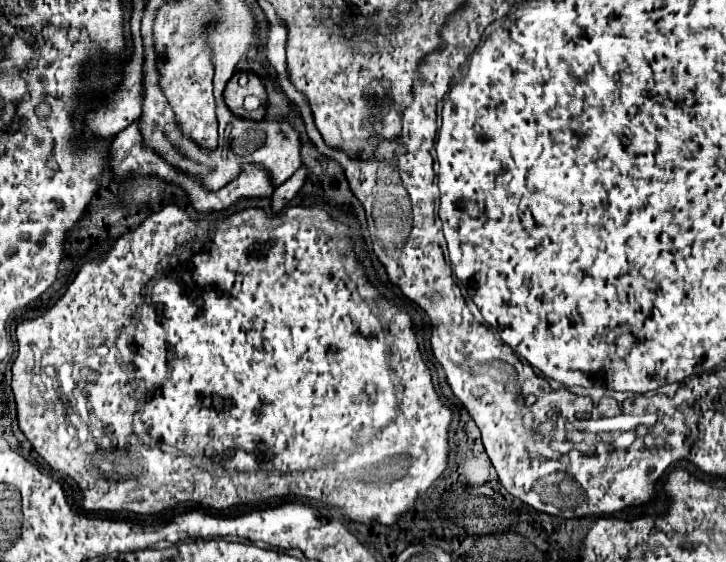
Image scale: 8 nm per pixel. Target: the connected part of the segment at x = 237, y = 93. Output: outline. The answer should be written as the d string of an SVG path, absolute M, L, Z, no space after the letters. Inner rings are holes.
M240 70L232 76L232 80L228 82L228 90L224 92L224 100L228 102L228 108L236 114L236 116L244 116L244 118L264 118L266 108L268 108L268 92L264 86L264 80L250 70ZM246 96L258 96L262 100L260 108L246 112L244 110L244 98Z

